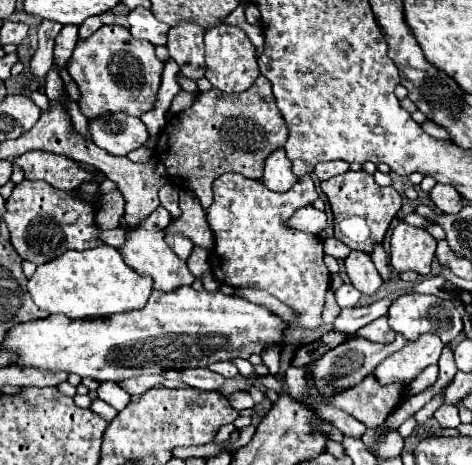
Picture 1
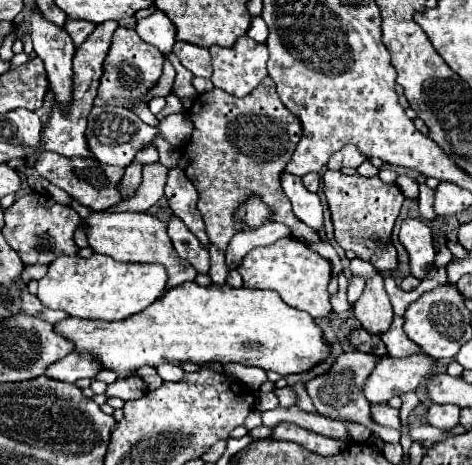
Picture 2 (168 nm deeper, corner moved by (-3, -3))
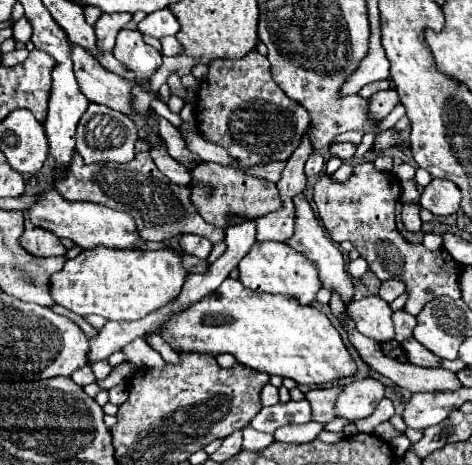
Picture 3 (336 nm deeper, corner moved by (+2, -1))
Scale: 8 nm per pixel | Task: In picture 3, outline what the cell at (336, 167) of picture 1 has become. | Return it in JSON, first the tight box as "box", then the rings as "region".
{"box":[329,143,357,159],"region":[[[337,143],[335,147],[329,147],[329,153],[333,157],[339,157],[339,159],[349,159],[353,157],[357,150],[355,143]]]}

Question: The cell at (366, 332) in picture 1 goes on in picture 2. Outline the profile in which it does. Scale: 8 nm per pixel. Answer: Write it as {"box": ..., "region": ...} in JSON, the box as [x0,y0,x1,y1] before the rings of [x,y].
{"box":[380,315,420,357],"region":[[[394,315],[394,321],[392,321],[390,329],[380,335],[380,339],[384,341],[384,345],[386,345],[390,357],[406,357],[406,355],[412,355],[412,353],[420,353],[420,347],[414,345],[414,343],[402,333],[402,323],[404,323],[402,317]]]}

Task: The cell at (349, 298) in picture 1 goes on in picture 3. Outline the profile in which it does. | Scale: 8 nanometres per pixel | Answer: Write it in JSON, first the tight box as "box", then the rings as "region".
{"box":[349,257,369,279],"region":[[[359,257],[359,259],[349,263],[349,273],[351,273],[353,279],[359,279],[367,269],[369,269],[369,265],[367,265],[367,261],[363,257]]]}

